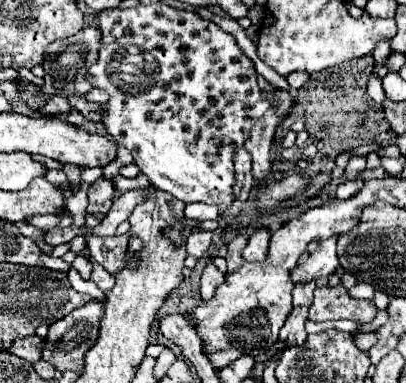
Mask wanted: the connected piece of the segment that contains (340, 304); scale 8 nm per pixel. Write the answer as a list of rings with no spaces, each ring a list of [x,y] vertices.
[[[343,285],[337,287],[319,287],[315,289],[315,299],[309,307],[309,321],[337,321],[337,319],[353,319],[357,323],[371,323],[377,315],[377,307],[373,301],[355,299]]]

